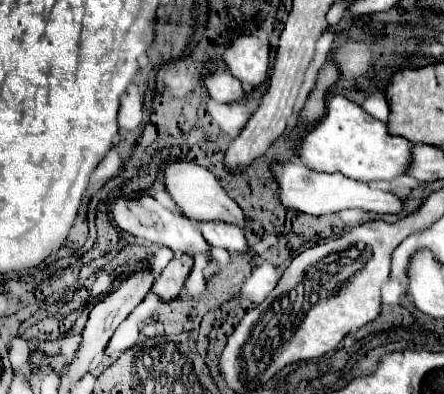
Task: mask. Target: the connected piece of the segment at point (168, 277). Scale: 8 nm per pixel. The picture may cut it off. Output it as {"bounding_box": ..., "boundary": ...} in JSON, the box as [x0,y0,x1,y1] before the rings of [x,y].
{"bounding_box":[152,255,194,301],"boundary":[[[182,255],[182,257],[174,257],[166,269],[162,271],[162,275],[154,281],[152,285],[152,291],[164,299],[164,301],[170,301],[170,299],[176,299],[180,295],[180,291],[184,289],[184,283],[192,271],[192,265],[194,265],[194,259],[190,255]]]}

